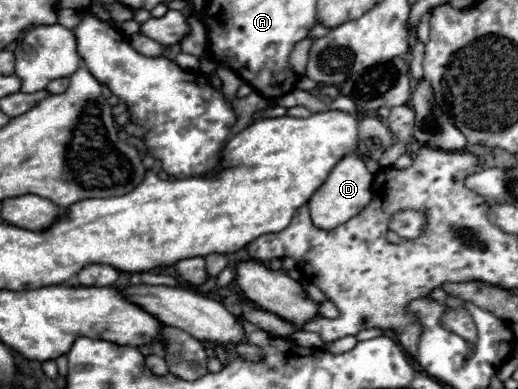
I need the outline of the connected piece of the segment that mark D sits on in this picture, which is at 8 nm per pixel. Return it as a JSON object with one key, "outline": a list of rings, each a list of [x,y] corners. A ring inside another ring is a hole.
{"outline":[[[358,154],[344,156],[308,202],[312,224],[320,230],[332,230],[360,214],[372,200],[372,180],[374,176],[366,170],[364,160]]]}

